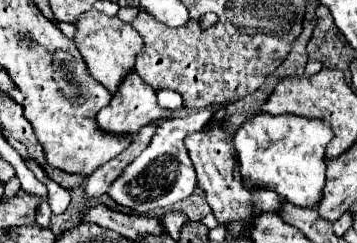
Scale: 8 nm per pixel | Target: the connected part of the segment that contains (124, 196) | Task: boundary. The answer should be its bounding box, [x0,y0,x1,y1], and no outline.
[106,109,214,215]

